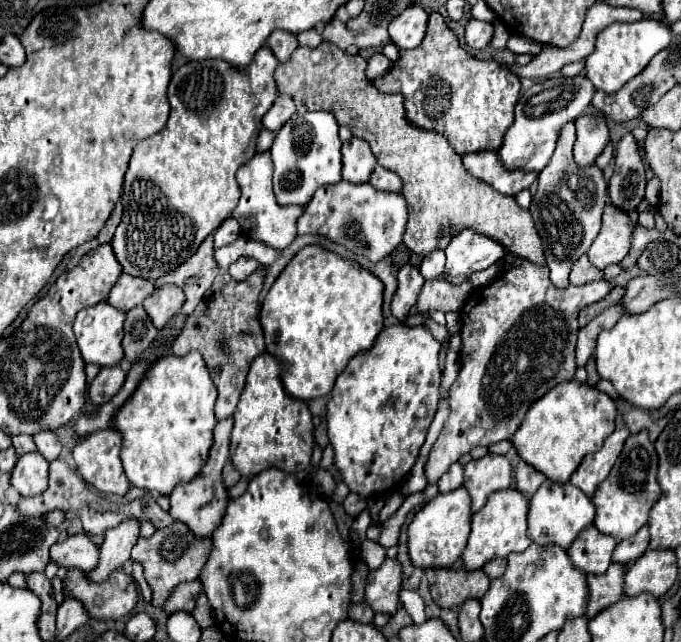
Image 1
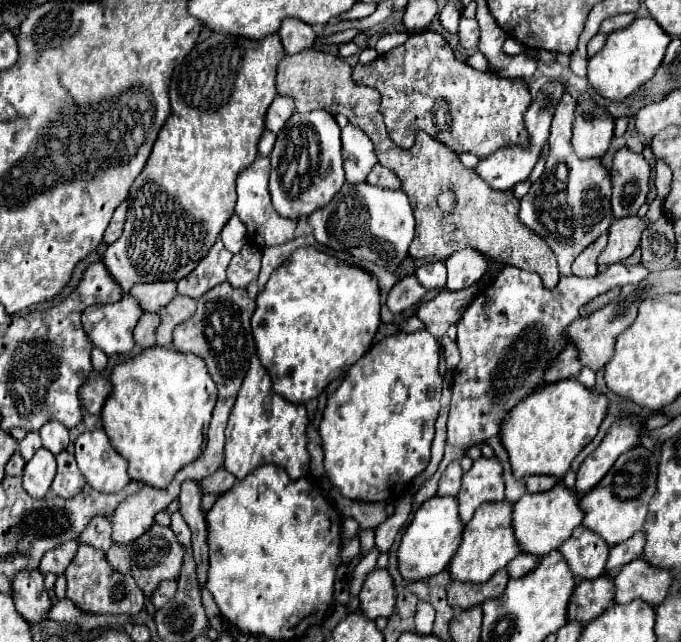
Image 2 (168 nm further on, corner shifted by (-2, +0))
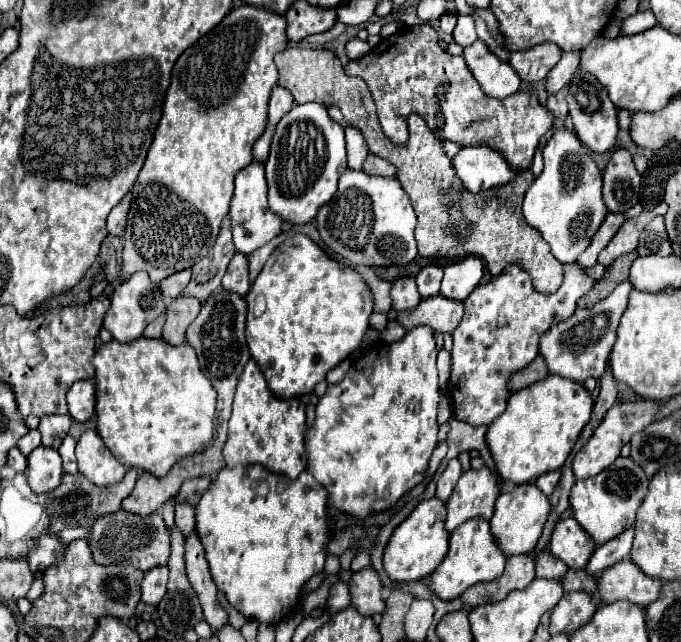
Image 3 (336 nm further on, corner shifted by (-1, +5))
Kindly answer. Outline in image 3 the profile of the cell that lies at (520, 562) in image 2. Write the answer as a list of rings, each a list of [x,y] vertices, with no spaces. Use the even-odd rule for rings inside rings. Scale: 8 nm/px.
[[[539,552],[535,558],[535,566],[539,578],[553,578],[553,580],[561,580],[569,570],[567,564],[563,564],[551,552]]]

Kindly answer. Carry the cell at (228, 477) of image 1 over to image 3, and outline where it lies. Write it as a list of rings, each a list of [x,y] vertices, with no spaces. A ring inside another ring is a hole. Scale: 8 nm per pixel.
[[[207,476],[187,480],[187,482],[179,488],[179,492],[175,494],[175,504],[185,502],[185,504],[195,506],[195,504],[199,502],[199,498],[203,496],[203,492],[207,490],[207,486],[209,486],[209,484],[211,484],[211,478],[207,478]]]

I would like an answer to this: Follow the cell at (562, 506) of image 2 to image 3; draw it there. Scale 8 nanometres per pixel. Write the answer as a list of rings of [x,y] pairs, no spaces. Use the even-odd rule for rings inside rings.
[[[523,484],[517,486],[513,492],[501,492],[495,502],[495,514],[489,522],[491,534],[495,536],[495,542],[499,544],[501,552],[507,558],[517,554],[531,554],[537,546],[537,540],[543,532],[543,524],[547,522],[549,512],[551,512],[549,498],[535,484]]]

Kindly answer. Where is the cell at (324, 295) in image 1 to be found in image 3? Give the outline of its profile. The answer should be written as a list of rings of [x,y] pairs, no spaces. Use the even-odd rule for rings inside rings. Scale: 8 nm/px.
[[[295,234],[275,248],[245,302],[247,346],[271,392],[279,398],[313,392],[317,382],[359,346],[373,312],[373,296],[363,278],[329,258],[305,234]]]

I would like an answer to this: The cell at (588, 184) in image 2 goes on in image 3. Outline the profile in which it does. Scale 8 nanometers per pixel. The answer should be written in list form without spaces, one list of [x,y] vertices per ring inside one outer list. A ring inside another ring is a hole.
[[[569,126],[553,132],[553,138],[543,150],[543,160],[545,168],[527,190],[523,214],[527,224],[539,230],[539,234],[547,240],[553,256],[563,264],[573,264],[589,246],[593,234],[607,216],[607,208],[601,198],[601,172],[593,158],[585,154],[583,144]]]

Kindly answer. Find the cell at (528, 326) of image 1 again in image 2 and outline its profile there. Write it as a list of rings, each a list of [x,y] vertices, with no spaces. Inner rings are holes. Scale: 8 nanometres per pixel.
[[[614,263],[588,279],[576,275],[560,277],[554,289],[546,289],[538,273],[506,265],[496,281],[474,297],[458,323],[456,343],[462,357],[454,369],[446,445],[472,447],[498,437],[502,419],[524,397],[544,387],[544,373],[560,355],[560,349],[570,343],[568,325],[578,319],[580,307],[612,287],[640,283],[646,275],[648,271],[642,265],[624,267]]]

